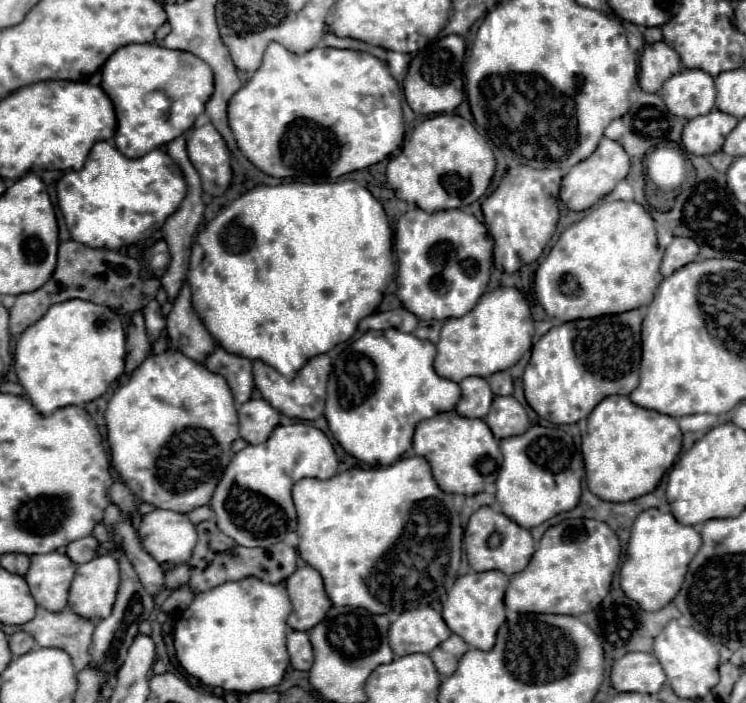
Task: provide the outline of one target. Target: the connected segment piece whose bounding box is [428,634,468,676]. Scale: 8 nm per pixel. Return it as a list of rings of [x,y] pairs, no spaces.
[[[452,634],[438,648],[434,648],[434,652],[430,652],[428,656],[432,658],[434,666],[438,668],[438,672],[442,676],[450,676],[454,672],[454,668],[458,666],[458,660],[464,656],[466,650],[468,650],[468,644],[460,636]]]

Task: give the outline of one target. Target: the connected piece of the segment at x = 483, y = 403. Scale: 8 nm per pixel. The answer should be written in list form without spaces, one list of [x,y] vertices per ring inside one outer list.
[[[468,376],[460,382],[460,388],[462,398],[456,404],[456,412],[466,418],[484,418],[494,398],[488,382],[480,376]]]

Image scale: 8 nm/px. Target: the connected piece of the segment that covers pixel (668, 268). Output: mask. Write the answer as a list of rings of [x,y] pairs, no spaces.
[[[674,238],[672,244],[664,252],[664,260],[660,266],[662,276],[670,276],[678,268],[694,262],[698,258],[698,244],[690,238]]]

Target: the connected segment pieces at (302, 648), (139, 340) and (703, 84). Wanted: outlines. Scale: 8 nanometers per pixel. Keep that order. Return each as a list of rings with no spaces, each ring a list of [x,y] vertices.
[[[298,630],[288,632],[288,654],[290,654],[290,664],[296,670],[310,670],[314,656],[308,632],[298,632]]]
[[[134,312],[134,316],[128,316],[128,320],[130,320],[130,328],[128,328],[128,336],[126,336],[126,370],[124,370],[124,378],[128,378],[142,364],[142,360],[150,352],[150,340],[146,336],[142,312]]]
[[[682,70],[670,76],[670,80],[666,80],[666,84],[662,86],[662,98],[666,100],[666,108],[670,108],[674,116],[682,116],[688,120],[690,116],[702,116],[702,112],[710,112],[710,108],[715,106],[715,97],[714,80],[708,72],[702,70]]]

